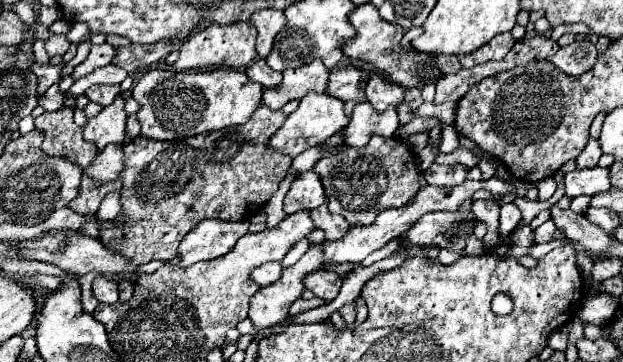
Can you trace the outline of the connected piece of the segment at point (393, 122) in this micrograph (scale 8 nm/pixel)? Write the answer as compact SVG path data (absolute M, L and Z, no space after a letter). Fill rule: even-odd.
M368 101L356 103L352 119L344 129L344 143L352 147L364 147L372 135L392 137L400 127L396 107L388 107L384 113L378 113Z

